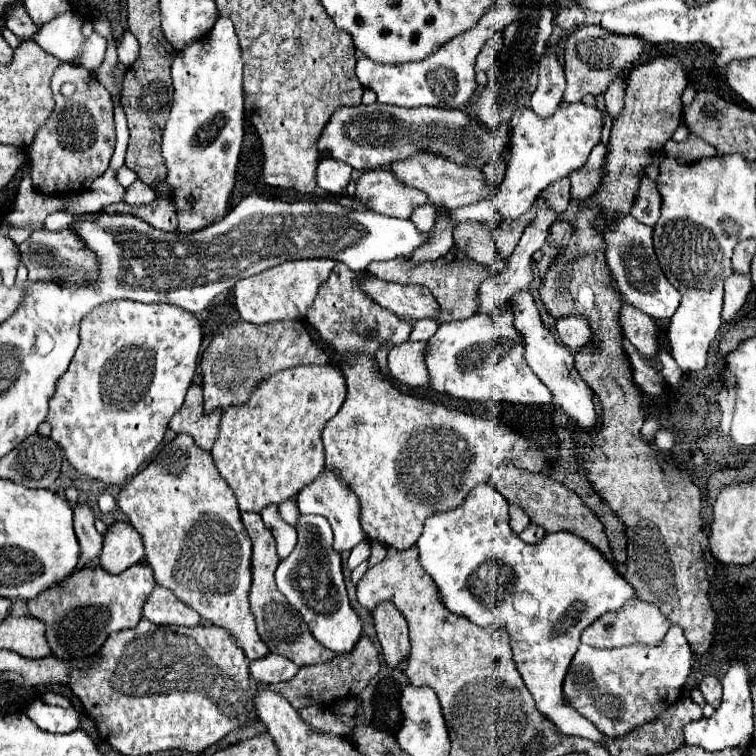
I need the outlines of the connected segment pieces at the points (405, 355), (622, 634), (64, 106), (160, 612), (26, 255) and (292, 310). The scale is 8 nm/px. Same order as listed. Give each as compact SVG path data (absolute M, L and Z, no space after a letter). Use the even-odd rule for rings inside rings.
M408 341L396 345L388 353L388 369L394 379L408 387L426 387L430 385L430 375L426 369L426 343Z
M632 597L632 601L628 601L628 605L624 605L624 609L620 609L616 613L604 613L604 617L600 617L596 623L588 625L582 631L582 643L590 645L590 647L620 647L620 645L630 645L630 643L658 643L666 635L668 629L670 629L670 621L668 621L668 617L664 617L660 613L660 609L656 605L648 605L648 603Z
M62 63L52 75L54 111L50 119L36 131L34 141L28 147L30 157L30 177L32 185L46 195L62 193L84 193L90 189L92 181L100 177L114 153L116 131L114 131L114 111L110 93L94 77L92 71ZM76 111L76 113L66 113ZM66 115L74 115L68 119Z
M156 587L144 605L144 617L156 625L186 625L194 627L202 623L196 609L180 601L170 589Z
M34 231L32 237L28 237L22 245L22 261L28 267L28 279L32 281L40 281L40 279L60 279L66 283L82 283L88 277L96 277L96 261L92 257L92 253L88 253L88 249L80 243L80 239L70 231Z
M302 259L286 261L268 271L242 279L234 287L234 303L240 317L254 325L264 325L280 319L304 319L314 303L318 285L324 283L334 267L332 259Z

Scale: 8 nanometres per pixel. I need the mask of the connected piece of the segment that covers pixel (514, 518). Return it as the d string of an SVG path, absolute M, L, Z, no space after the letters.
M516 505L516 507L510 507L510 529L512 529L516 535L520 535L522 529L528 527L528 523L530 523L528 515L526 515L518 505Z

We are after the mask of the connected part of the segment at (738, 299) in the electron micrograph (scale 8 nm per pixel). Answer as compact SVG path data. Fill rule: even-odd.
M732 273L726 281L724 281L724 309L722 309L722 319L728 321L736 315L736 311L744 305L748 293L752 291L752 281L750 275L740 275L740 273Z

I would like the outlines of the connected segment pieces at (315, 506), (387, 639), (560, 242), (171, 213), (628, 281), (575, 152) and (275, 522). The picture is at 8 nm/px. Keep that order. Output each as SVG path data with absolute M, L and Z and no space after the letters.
M326 467L320 471L320 475L298 493L298 509L304 515L322 515L330 521L334 535L334 547L336 551L344 553L356 547L360 541L366 539L362 525L360 525L360 499L358 495L348 487L348 483L340 477L340 473L332 467Z
M392 603L378 605L372 611L372 617L386 665L390 669L400 667L410 655L410 635L408 635L406 619L394 609Z
M556 221L552 223L550 231L548 231L548 237L546 237L546 243L558 251L564 251L568 247L568 241L570 237L574 235L574 225L568 223L568 221Z
M158 197L156 205L142 205L140 209L132 209L126 203L116 203L106 207L106 211L126 211L126 213L136 213L140 219L148 221L152 227L156 229L164 229L164 231L176 231L178 229L178 215L176 215L176 207L174 201L168 197Z
M600 215L594 221L594 227L604 241L604 255L606 263L610 267L610 273L624 297L632 307L640 309L642 313L650 315L652 319L670 319L678 305L680 305L680 293L672 283L664 277L658 259L654 255L652 247L652 227L642 225L632 215L618 215L612 219L606 219Z
M562 101L554 115L542 119L536 117L530 107L518 107L514 111L514 119L510 119L510 127L512 139L506 177L492 199L502 215L500 221L516 219L526 213L542 189L546 189L552 181L566 177L570 171L580 169L588 161L590 151L600 143L602 113L596 107Z
M268 505L260 517L264 519L264 525L272 531L276 545L278 545L278 555L284 559L288 557L288 553L292 551L292 547L296 545L296 529L292 525L288 525L280 513L278 513L278 505Z

